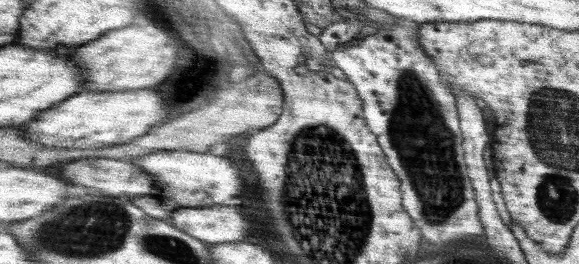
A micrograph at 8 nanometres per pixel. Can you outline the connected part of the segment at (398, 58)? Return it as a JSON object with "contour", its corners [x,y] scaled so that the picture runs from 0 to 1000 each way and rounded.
{"contour":[[[687,72],[661,91],[660,106],[642,136],[623,140],[623,159],[615,174],[598,170],[570,197],[570,246],[589,258],[599,284],[598,303],[613,322],[617,360],[627,379],[627,443],[634,485],[644,485],[641,496],[658,515],[656,561],[665,561],[665,591],[672,591],[672,621],[679,621],[679,652],[686,652],[686,667],[693,667],[693,697],[699,697],[699,788],[706,788],[706,818],[720,833],[727,886],[755,932],[765,932],[779,909],[793,913],[796,902],[803,909],[810,894],[831,890],[836,864],[827,833],[820,720],[813,705],[813,674],[807,667],[788,367],[762,303],[753,235],[720,152],[724,87]]]}

